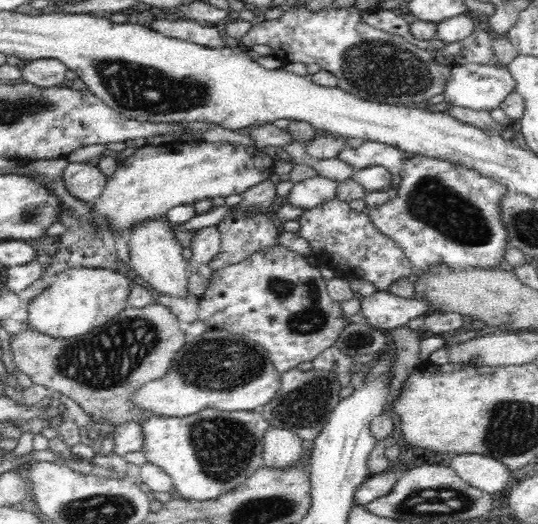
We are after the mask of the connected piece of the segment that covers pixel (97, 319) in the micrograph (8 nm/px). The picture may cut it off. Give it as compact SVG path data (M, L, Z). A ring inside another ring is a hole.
M71 266L56 276L57 280L28 304L28 325L35 331L58 339L78 337L112 320L128 306L127 297L133 281L125 273L106 268Z

